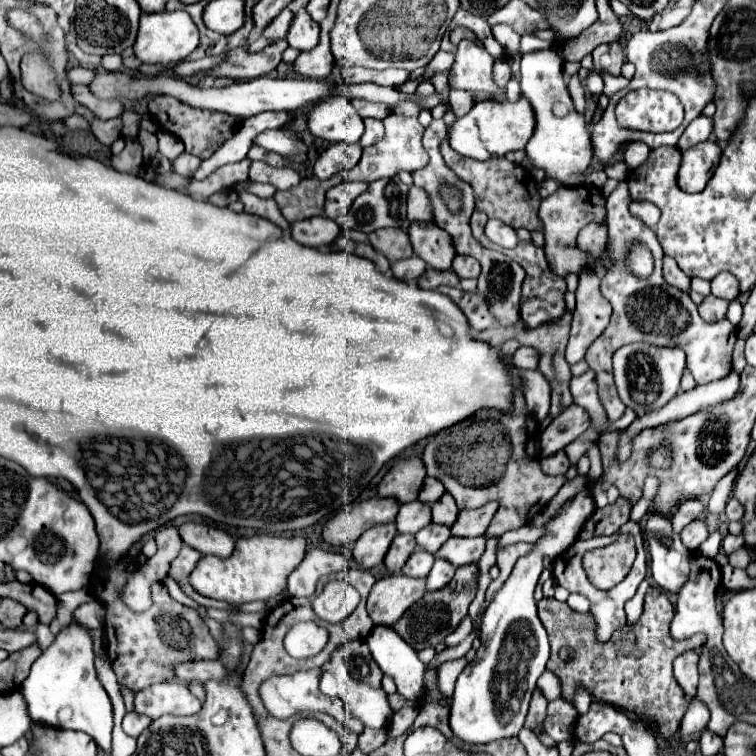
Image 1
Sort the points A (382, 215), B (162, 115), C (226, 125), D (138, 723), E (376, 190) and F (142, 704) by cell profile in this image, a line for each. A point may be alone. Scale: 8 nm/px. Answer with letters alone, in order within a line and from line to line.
A E
B C
D
F

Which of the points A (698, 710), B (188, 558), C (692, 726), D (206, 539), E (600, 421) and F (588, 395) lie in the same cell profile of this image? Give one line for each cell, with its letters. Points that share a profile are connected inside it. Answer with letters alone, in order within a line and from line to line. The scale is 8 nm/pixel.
A C
B
D
E F

